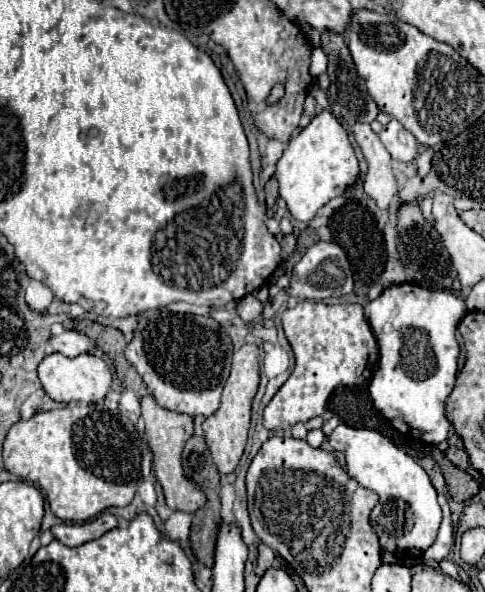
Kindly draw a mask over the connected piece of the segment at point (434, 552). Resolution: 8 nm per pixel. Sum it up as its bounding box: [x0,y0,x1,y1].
[424,494,454,560]

